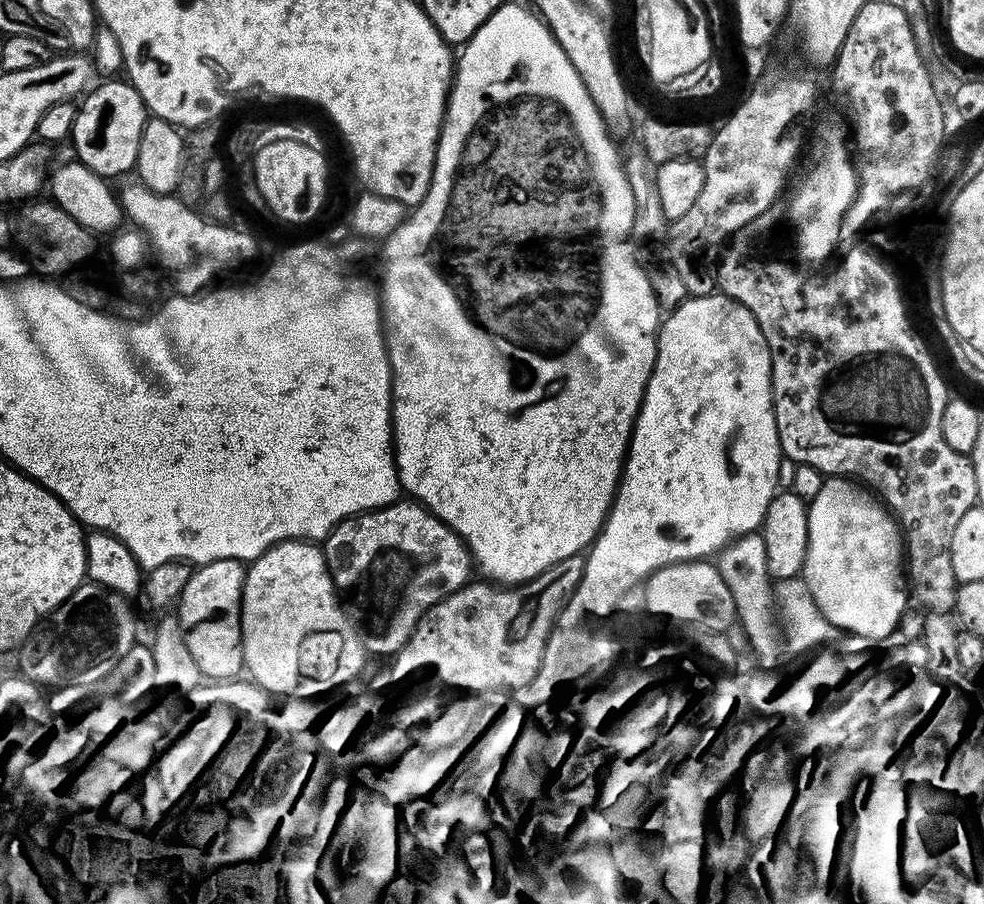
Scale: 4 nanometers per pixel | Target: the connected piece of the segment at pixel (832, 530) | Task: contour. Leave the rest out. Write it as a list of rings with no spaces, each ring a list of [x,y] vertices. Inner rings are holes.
[[[828,478],[823,482],[808,504],[806,568],[812,571],[816,605],[834,627],[879,642],[899,626],[908,608],[902,529],[867,487],[848,478]]]

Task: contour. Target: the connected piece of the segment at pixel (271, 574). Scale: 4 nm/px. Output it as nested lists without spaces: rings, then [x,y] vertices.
[[[257,560],[251,561],[246,568],[242,626],[247,675],[265,692],[281,698],[320,698],[324,696],[323,692],[332,692],[350,683],[364,664],[366,649],[357,625],[348,621],[349,613],[342,600],[340,605],[339,599],[328,564],[260,564]]]

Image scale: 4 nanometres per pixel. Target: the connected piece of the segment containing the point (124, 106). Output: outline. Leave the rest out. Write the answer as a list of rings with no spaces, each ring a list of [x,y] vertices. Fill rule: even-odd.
[[[108,78],[84,101],[79,101],[70,144],[76,147],[75,159],[90,171],[105,178],[130,173],[137,167],[139,144],[150,113],[138,90],[127,79]]]

